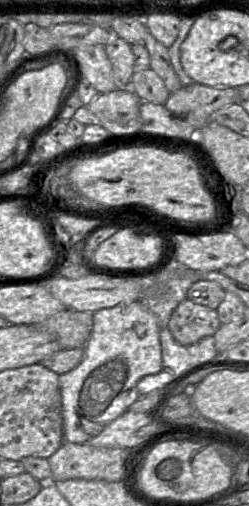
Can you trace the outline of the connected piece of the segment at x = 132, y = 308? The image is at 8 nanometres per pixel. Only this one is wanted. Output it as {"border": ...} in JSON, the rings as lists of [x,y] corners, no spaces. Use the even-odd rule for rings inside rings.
{"border":[[[133,302],[117,305],[93,313],[93,329],[84,346],[82,362],[73,370],[59,375],[62,394],[64,441],[84,444],[100,434],[112,421],[124,414],[139,398],[137,384],[146,375],[157,374],[162,369],[160,329],[156,315],[145,303]]]}

